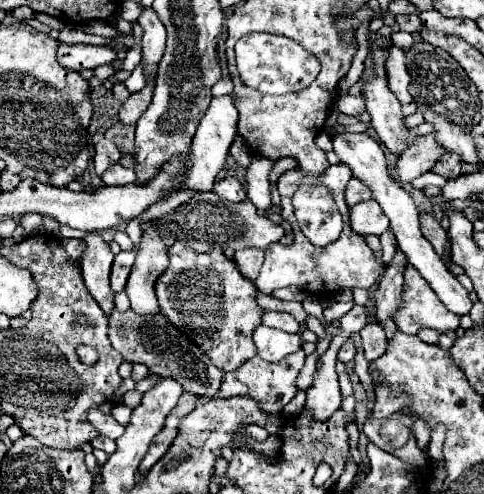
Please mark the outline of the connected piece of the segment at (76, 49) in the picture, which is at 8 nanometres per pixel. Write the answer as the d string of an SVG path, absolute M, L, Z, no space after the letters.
M60 44L58 62L68 70L94 70L104 64L112 64L116 60L116 52L104 46L90 44Z

